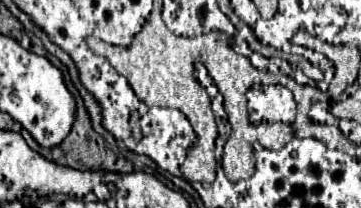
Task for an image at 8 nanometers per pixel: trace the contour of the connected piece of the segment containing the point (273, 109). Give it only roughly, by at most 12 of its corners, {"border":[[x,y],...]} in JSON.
{"border":[[281,85],[246,97],[254,125],[301,127],[308,109]]}

